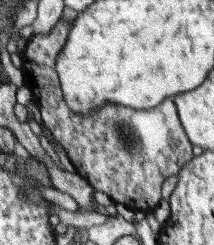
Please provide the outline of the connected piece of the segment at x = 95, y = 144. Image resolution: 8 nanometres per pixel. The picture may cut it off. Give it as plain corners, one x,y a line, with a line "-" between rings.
61,20
49,34
45,34
45,36
39,34
39,36
32,37
21,54
21,68
26,76
24,84
31,89
37,106
37,116
41,118
44,126
52,132
56,141
63,146
70,161
74,164
76,172
96,191
108,194
114,203
124,204
139,215
143,212
152,211
161,202
161,191
165,180
170,176
177,175
185,164
194,157
193,145
182,127
173,97
165,99
159,106
147,111
147,122
145,122
147,132
151,132
151,124
153,124
153,136
155,136
153,154
147,154
141,138
135,136
135,132
133,132
131,118
136,112
133,108
117,106
117,104
105,104
103,108
97,108
97,112
91,112
89,115
79,115
72,112
69,106
65,104
60,73
56,69
57,59
64,50
65,44
68,43
72,24
75,24
75,21

